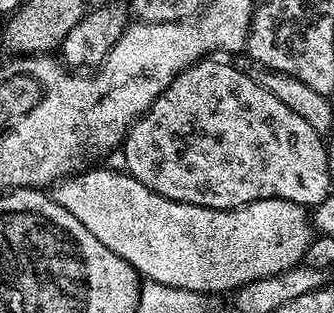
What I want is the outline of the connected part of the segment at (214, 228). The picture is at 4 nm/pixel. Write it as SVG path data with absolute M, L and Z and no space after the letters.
M103 168L88 170L55 182L49 194L53 202L71 212L101 244L123 256L142 277L168 287L211 296L217 292L232 293L251 281L275 276L300 265L315 237L308 209L293 201L268 198L233 210L207 209L167 200L127 172Z

